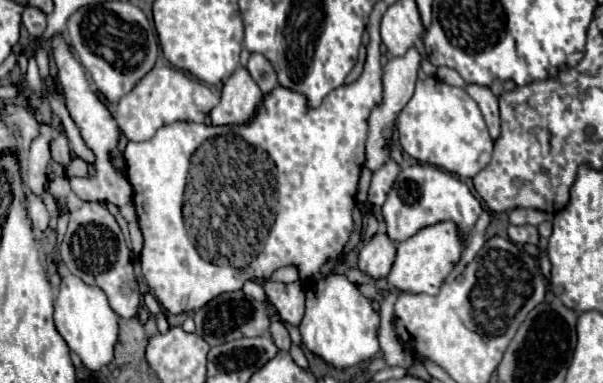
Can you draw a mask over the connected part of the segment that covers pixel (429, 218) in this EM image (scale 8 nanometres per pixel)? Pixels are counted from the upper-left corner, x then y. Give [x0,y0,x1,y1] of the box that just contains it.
[381,164,483,242]

